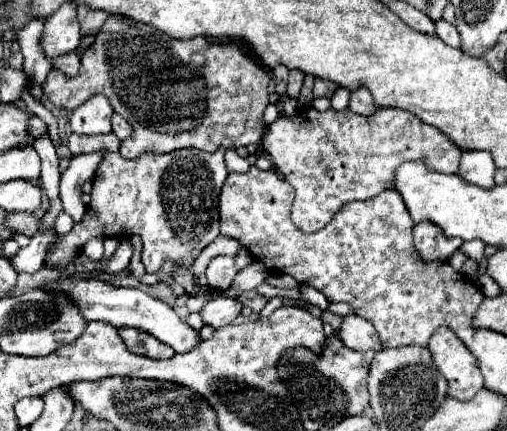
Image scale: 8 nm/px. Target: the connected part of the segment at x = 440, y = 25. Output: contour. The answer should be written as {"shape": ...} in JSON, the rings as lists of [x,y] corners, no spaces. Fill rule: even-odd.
{"shape":[[[437,19],[437,21],[435,21],[435,35],[437,35],[439,39],[443,39],[443,41],[445,41],[447,45],[451,45],[451,47],[459,47],[459,43],[461,43],[455,27],[453,27],[451,23],[443,21],[443,19]]]}

